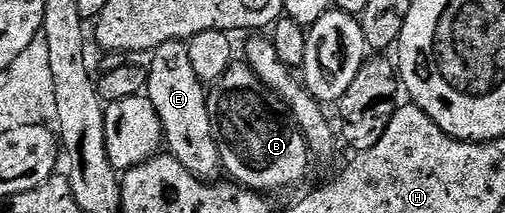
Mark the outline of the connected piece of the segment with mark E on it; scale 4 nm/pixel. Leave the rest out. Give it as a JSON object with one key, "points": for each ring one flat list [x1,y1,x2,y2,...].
{"points":[[169,41,159,49,149,54,148,72,146,75,145,96,150,98,152,107,156,107,156,115,162,124,162,135,165,148,169,156,175,157,189,173,196,175,207,183,213,182,214,177,223,168,224,162,220,159,216,139,212,131,212,119,208,115,208,89,203,82,196,79,196,73,192,71,192,63,188,60,188,51,185,44,180,41]]}

